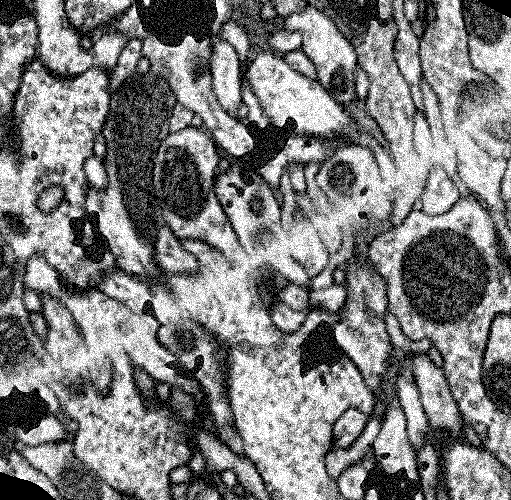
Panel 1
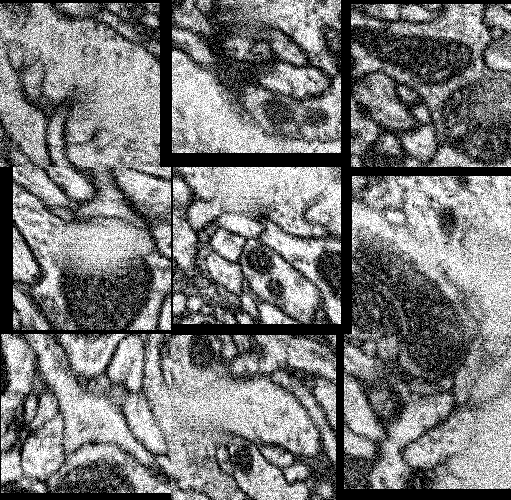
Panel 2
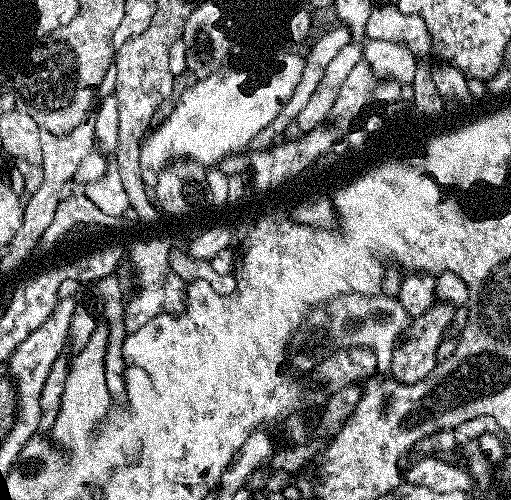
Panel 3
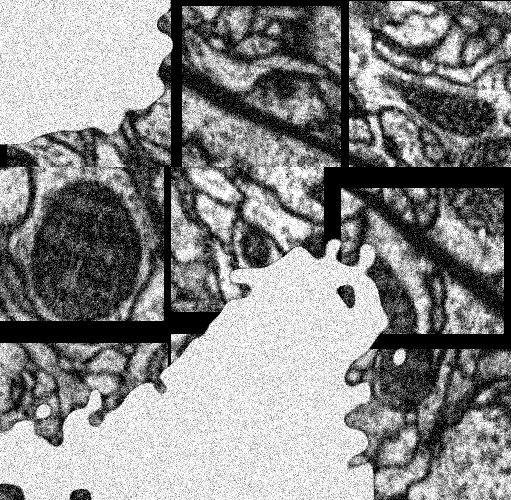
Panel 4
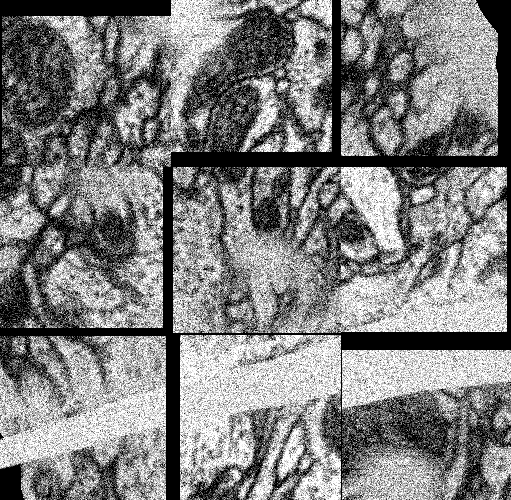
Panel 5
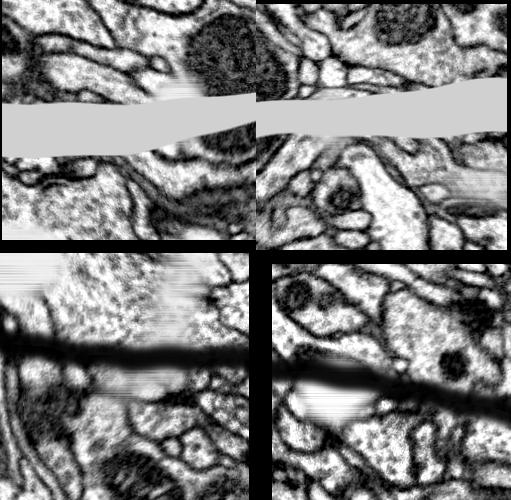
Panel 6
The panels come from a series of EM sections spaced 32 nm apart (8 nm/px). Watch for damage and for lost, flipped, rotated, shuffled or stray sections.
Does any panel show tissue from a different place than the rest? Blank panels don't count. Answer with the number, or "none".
none

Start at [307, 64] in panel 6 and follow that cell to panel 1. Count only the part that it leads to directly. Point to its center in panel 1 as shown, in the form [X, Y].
[439, 194]

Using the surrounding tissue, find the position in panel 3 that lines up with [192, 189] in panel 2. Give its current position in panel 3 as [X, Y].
[184, 289]

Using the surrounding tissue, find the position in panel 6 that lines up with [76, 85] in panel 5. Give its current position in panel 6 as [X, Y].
[279, 497]

